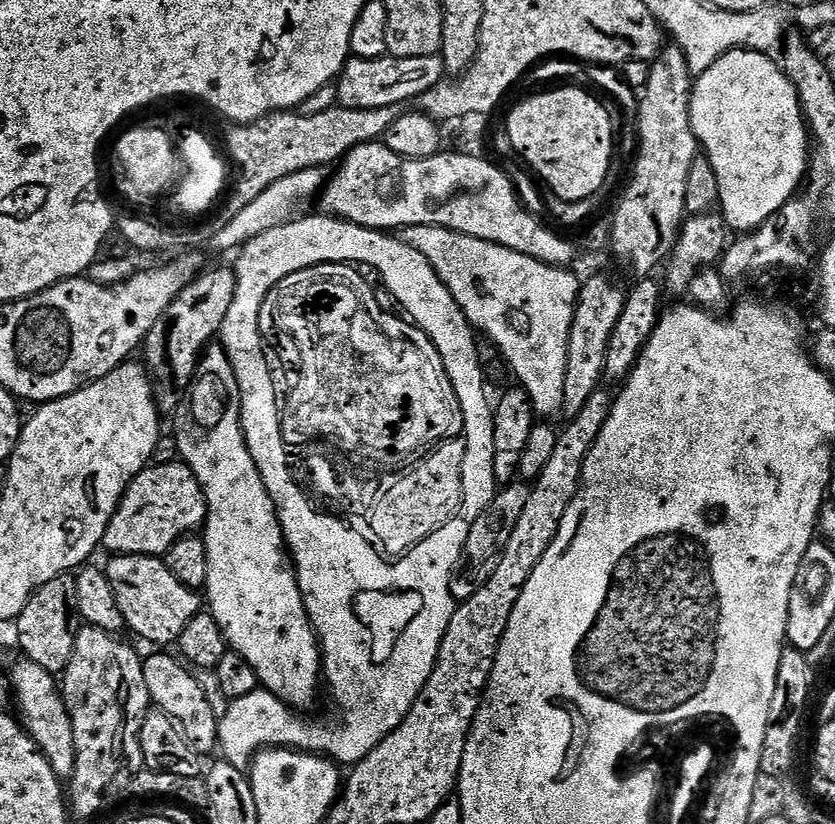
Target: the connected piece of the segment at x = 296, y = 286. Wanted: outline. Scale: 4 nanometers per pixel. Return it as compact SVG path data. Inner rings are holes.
M347 262L315 264L312 268L298 270L282 278L282 282L276 284L266 294L260 307L260 334L268 342L276 339L280 343L281 350L286 355L292 356L293 362L296 363L297 376L292 380L292 393L286 398L287 403L300 404L300 408L292 408L295 412L308 412L308 416L304 416L304 420L308 420L308 432L336 432L336 436L344 436L344 440L348 440L352 448L368 448L368 452L392 452L397 456L407 456L411 452L431 449L443 441L454 440L464 431L464 411L458 402L458 394L450 382L450 374L446 374L444 359L438 354L431 338L421 328L416 327L411 319L403 315L395 316L380 305L375 290L368 285L367 278L360 272L363 271L357 270ZM312 306L320 306L320 310L316 312Z

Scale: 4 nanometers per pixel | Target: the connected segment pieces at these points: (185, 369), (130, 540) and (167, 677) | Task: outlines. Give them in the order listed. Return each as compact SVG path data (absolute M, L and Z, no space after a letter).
M231 267L201 271L191 284L180 291L162 318L154 322L147 338L142 341L142 353L144 352L143 359L159 387L161 384L164 388L187 389L191 385L202 359L200 351L207 346L208 340L215 341L219 337L226 322L226 314L230 314L235 293L236 274Z
M157 464L139 472L128 485L120 505L104 535L103 547L122 556L163 557L195 530L203 529L208 519L208 504L198 478L187 464Z
M175 655L173 656L152 656L144 660L148 700L156 703L153 705L159 711L164 712L180 725L181 732L184 733L193 750L201 754L212 751L215 753L220 739L218 712L212 709L212 704L208 701L203 686L191 676L193 673Z

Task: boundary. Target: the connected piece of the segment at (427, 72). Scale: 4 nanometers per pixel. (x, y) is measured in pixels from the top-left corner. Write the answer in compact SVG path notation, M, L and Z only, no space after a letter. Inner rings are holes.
M439 55L423 56L422 58L398 58L397 56L380 56L376 60L349 59L344 71L335 85L340 95L339 107L354 110L370 110L395 104L407 105L415 101L426 90L445 79L446 65Z

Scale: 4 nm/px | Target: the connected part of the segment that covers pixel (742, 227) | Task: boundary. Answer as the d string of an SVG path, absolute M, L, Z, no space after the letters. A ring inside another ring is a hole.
M747 47L728 52L698 76L692 89L692 129L696 132L696 138L700 141L701 149L703 149L709 162L714 166L714 172L718 174L718 186L720 187L719 207L722 209L722 215L727 220L729 229L736 231L737 228L737 233L740 234L747 234L759 228L775 212L779 212L787 200L793 199L797 195L798 189L805 183L806 173L810 167L810 128L804 119L804 110L800 106L800 98L796 93L796 87L788 79L787 72L777 61L775 64L770 57L772 56L765 54L763 51L749 51Z

